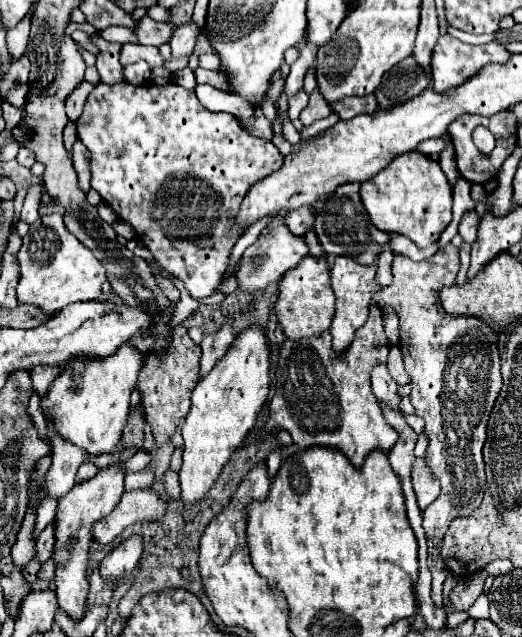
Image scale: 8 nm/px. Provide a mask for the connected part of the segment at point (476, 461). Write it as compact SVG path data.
M447 244L441 248L435 256L413 262L405 256L395 256L393 260L393 284L387 288L381 288L381 292L373 294L373 300L379 306L393 306L399 316L399 348L403 352L405 370L411 376L411 402L415 406L415 414L425 420L425 434L429 440L425 460L433 474L441 482L441 494L439 498L425 510L421 510L423 516L423 530L427 536L429 546L429 562L431 562L431 598L433 604L443 608L443 582L447 578L445 564L441 562L441 544L445 538L445 532L449 524L457 516L469 516L473 510L479 508L483 494L485 494L485 464L483 464L483 444L485 444L485 430L487 420L491 414L491 408L499 396L499 390L503 386L503 378L499 372L499 350L497 350L497 336L475 316L449 316L441 308L439 290L445 286L455 284L455 276L459 272L459 248L453 244Z

